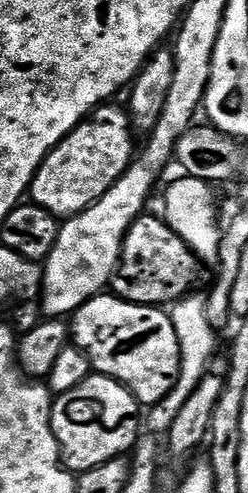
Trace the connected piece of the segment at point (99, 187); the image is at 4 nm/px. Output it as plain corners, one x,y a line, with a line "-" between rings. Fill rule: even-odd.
111,104
99,106
76,129
68,132
68,136
64,136
64,140
60,140
60,144
56,144
52,152
48,152
36,176
30,181
29,201
41,209
46,209
58,220
67,220
84,212
94,202
99,201
130,167
136,157
134,138
136,139
136,134
131,127
129,113
123,107

